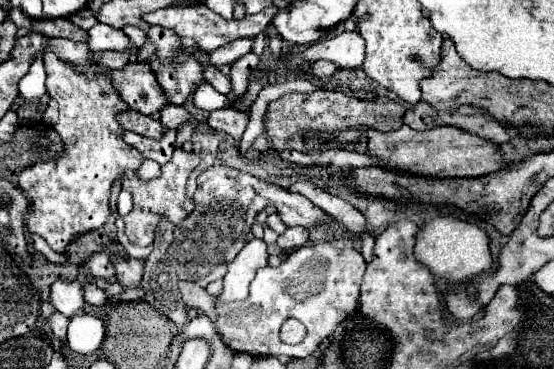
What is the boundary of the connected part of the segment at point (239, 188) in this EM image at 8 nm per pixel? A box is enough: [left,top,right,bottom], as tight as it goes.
[169,166,331,286]

